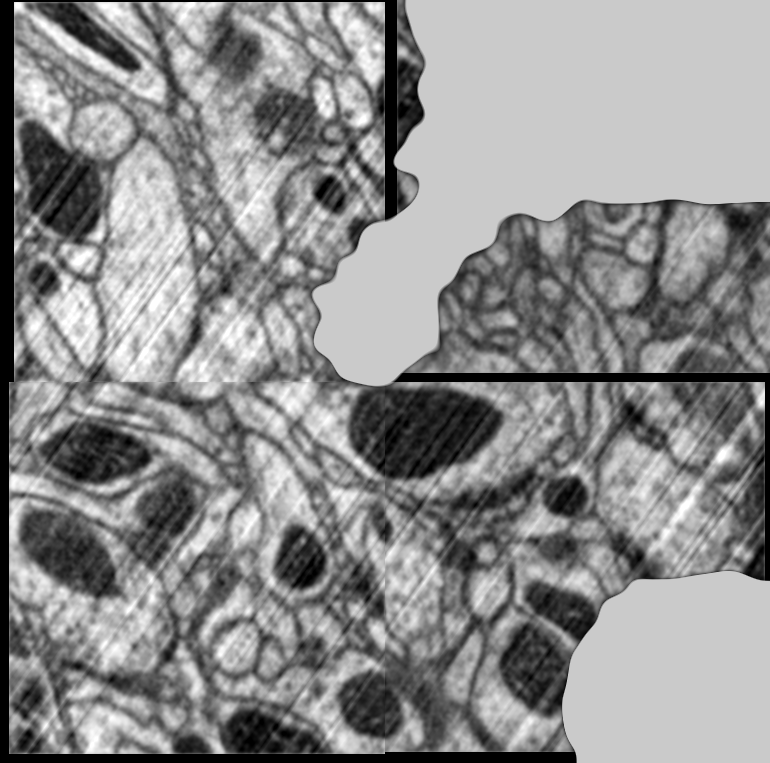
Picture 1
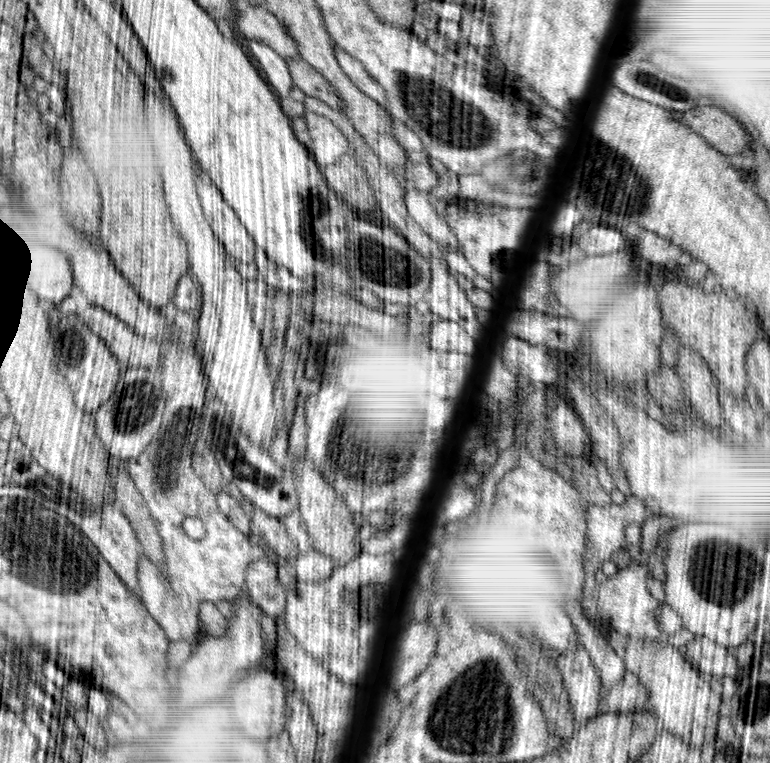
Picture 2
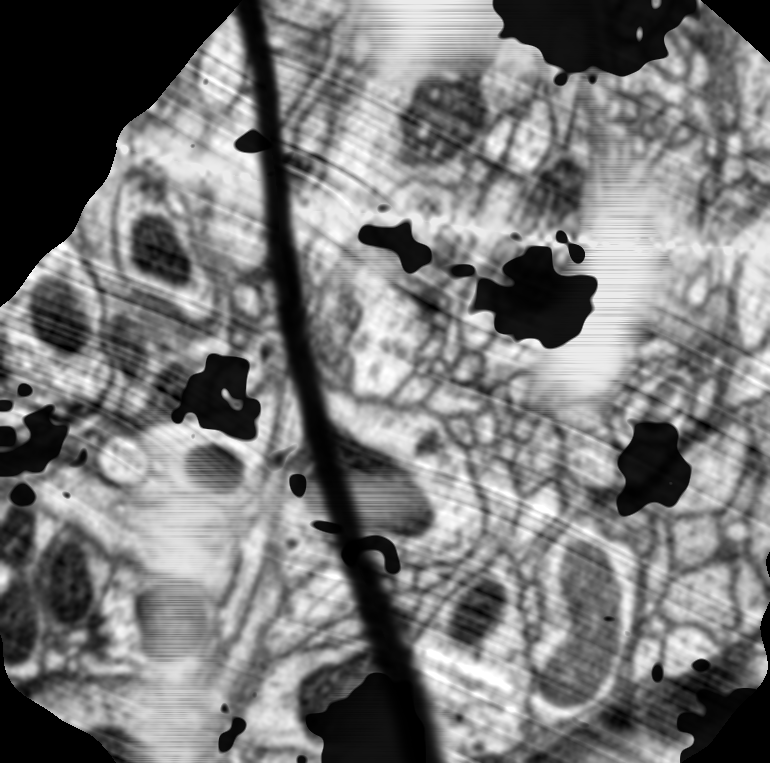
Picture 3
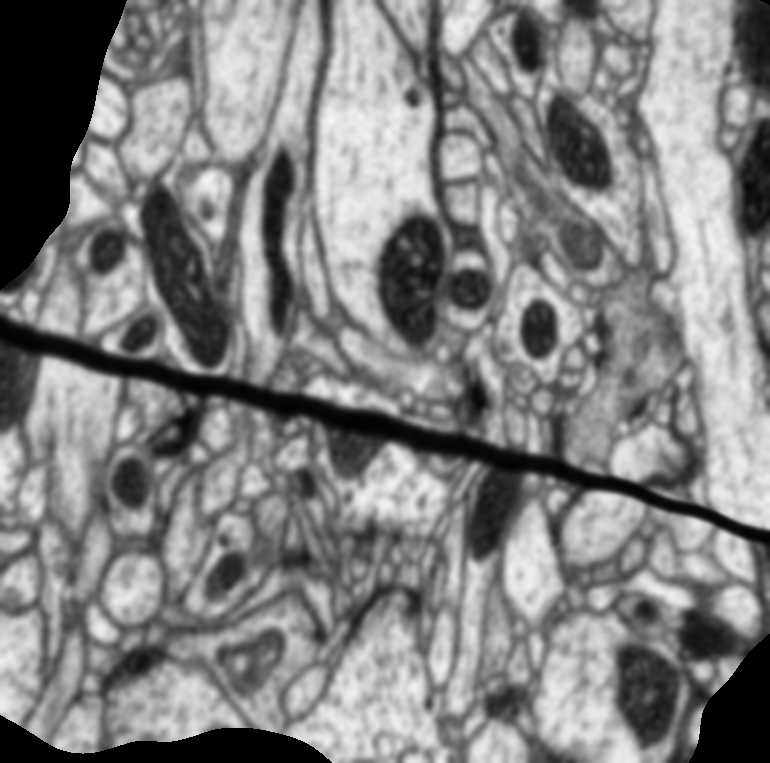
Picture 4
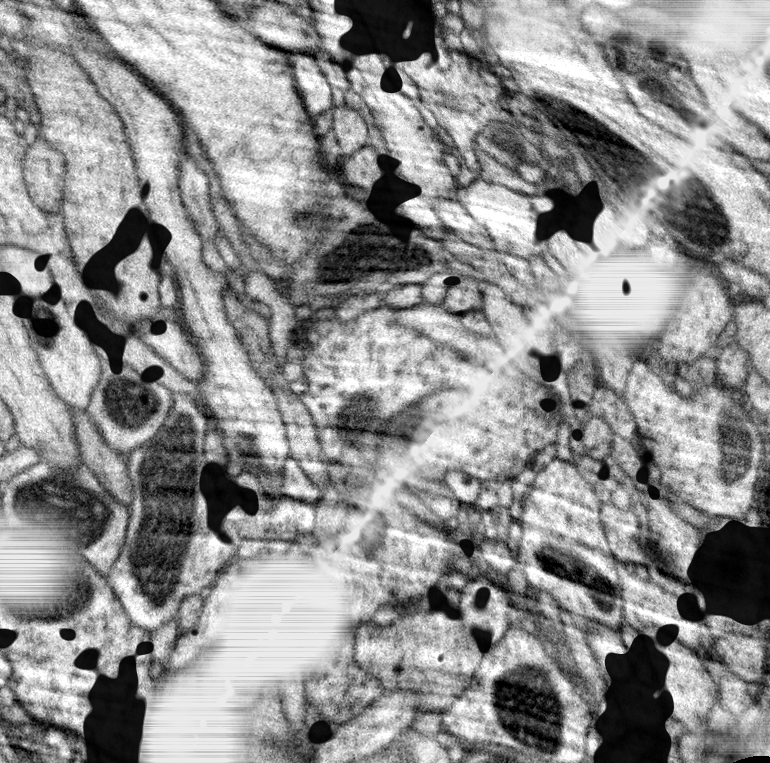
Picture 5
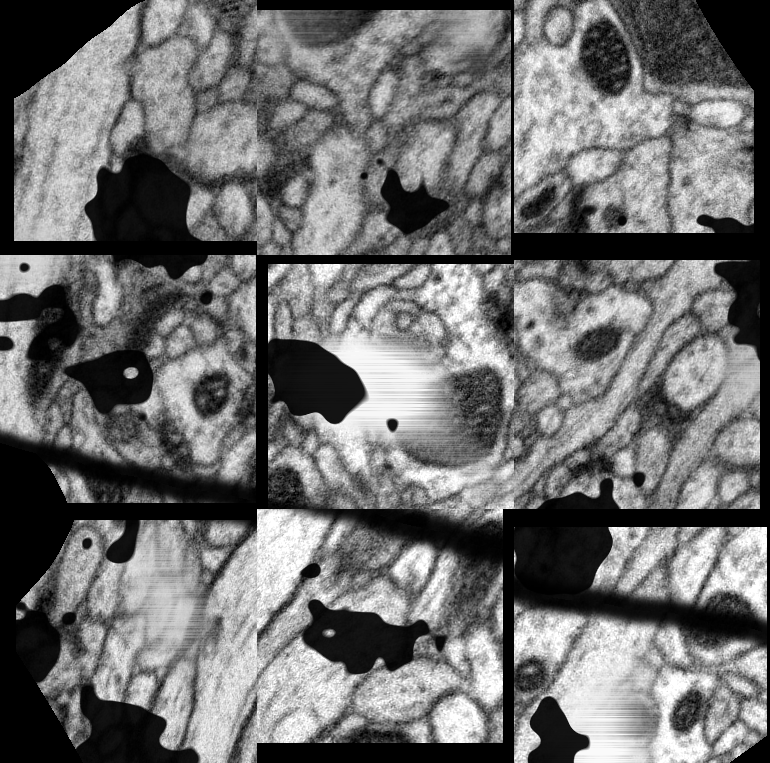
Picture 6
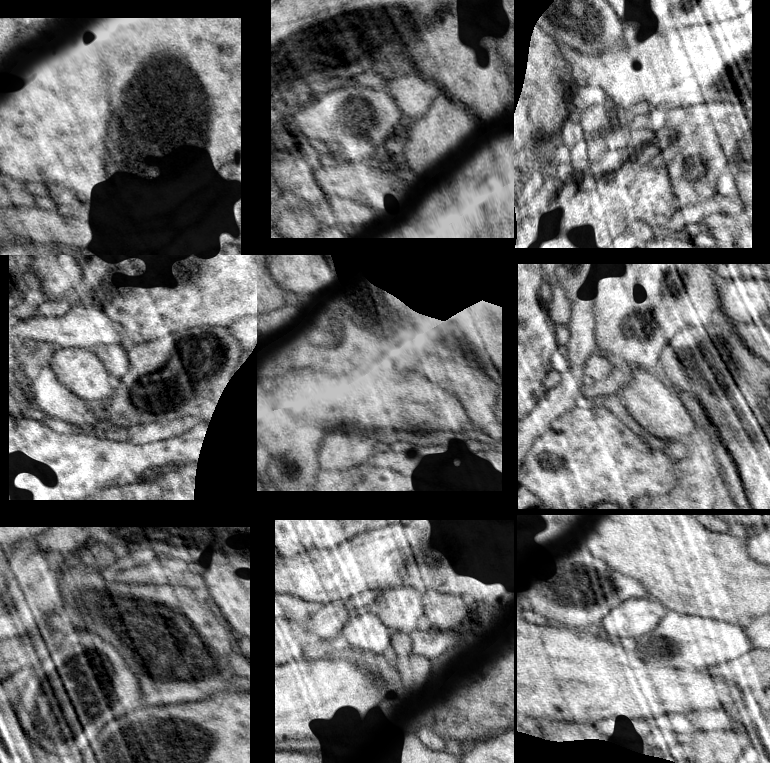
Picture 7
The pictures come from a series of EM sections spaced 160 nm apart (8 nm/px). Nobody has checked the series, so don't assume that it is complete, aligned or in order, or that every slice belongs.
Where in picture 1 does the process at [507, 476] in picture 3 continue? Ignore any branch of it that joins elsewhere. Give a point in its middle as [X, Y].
[530, 352]

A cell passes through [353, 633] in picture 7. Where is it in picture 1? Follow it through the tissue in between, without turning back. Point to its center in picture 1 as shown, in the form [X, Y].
[322, 96]

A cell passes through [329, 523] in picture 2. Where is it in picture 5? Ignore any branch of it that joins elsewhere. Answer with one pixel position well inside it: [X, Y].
[304, 441]

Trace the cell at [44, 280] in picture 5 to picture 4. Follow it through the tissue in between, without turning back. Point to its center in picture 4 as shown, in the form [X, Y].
[103, 105]

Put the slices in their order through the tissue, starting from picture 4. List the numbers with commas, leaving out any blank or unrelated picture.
4, 6, 2, 5, 7, 1, 3

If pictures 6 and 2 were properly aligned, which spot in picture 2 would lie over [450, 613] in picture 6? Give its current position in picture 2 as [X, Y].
[124, 310]

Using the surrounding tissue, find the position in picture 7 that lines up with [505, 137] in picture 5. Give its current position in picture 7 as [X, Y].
[698, 170]

